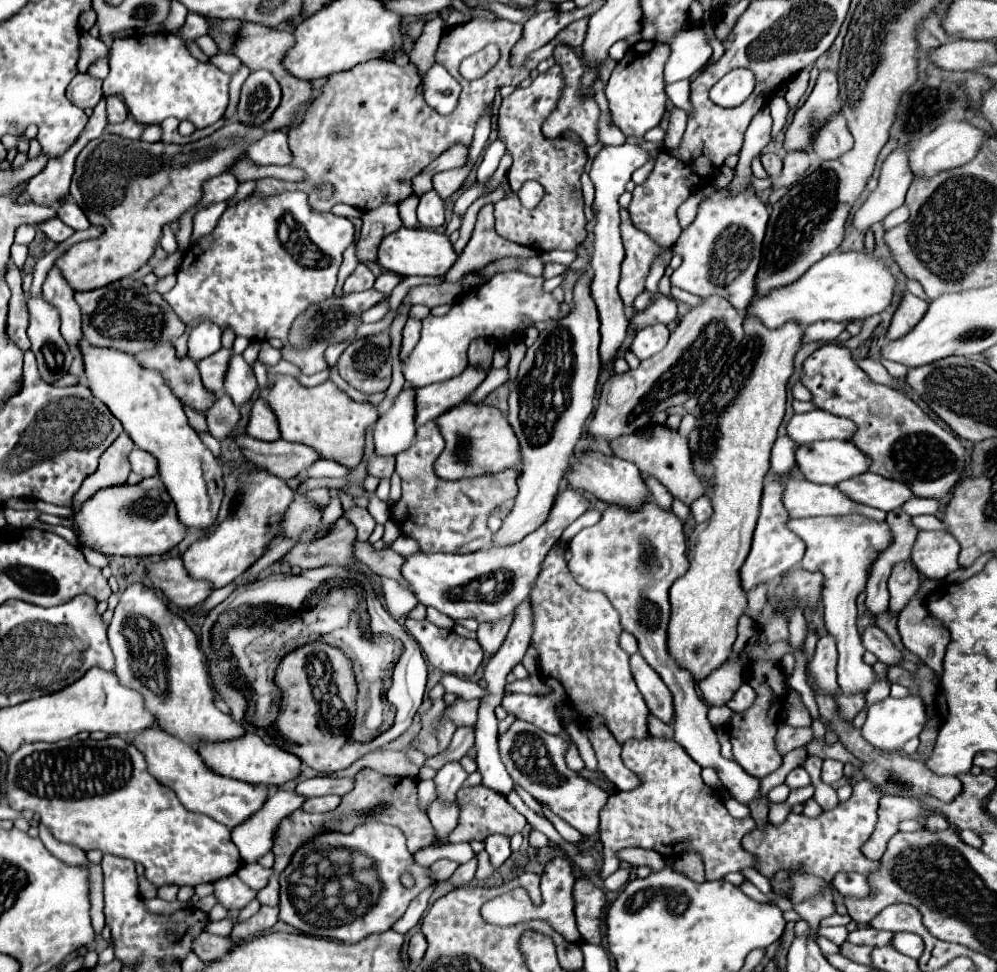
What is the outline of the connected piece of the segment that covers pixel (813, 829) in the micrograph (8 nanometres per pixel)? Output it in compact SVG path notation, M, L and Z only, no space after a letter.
M867 779L857 781L853 785L853 795L839 803L837 807L823 811L819 817L807 817L807 815L795 815L789 813L787 819L781 825L765 823L765 827L757 827L751 833L747 833L741 841L743 849L755 855L755 869L765 875L771 881L771 887L777 895L783 895L791 899L793 881L775 881L775 873L781 869L787 869L791 875L795 873L807 873L821 877L823 881L833 881L833 877L841 871L845 873L861 873L869 875L879 869L879 861L871 861L861 853L863 843L871 837L875 825L877 825L877 805L881 799L881 791L875 789L875 785Z

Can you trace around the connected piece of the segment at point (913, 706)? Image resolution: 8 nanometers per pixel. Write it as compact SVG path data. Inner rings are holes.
M907 695L903 699L887 697L869 707L867 721L863 725L863 737L871 741L871 745L875 745L877 749L887 749L887 751L901 749L909 739L921 733L921 729L925 727L925 721L927 721L925 703L921 697L915 697L915 695Z

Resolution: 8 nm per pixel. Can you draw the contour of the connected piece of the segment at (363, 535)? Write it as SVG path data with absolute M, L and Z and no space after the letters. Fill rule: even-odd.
M353 507L345 511L342 517L349 519L357 530L357 540L366 542L372 534L376 522L366 508Z

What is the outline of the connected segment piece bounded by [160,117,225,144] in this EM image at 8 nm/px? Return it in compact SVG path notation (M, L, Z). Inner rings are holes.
M169 117L160 124L163 131L163 137L161 139L162 142L187 144L193 141L197 141L197 139L201 139L201 137L205 137L205 135L211 135L211 133L215 133L217 129L221 129L221 127L225 125L225 119L221 119L221 121L217 121L215 125L209 125L209 127L205 127L205 129L197 129L193 135L189 136L182 136L179 134L179 123L180 122L176 118Z

